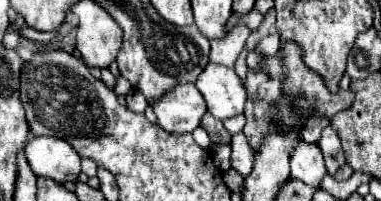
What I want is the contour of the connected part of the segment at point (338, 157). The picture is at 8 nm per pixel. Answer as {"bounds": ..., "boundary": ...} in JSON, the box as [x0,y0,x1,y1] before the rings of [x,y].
{"bounds":[318,127,346,175],"boundary":[[[326,127],[326,129],[322,131],[322,137],[320,137],[318,145],[320,145],[322,151],[324,151],[328,175],[334,175],[334,171],[340,169],[340,167],[346,163],[346,159],[344,159],[344,149],[342,149],[342,141],[340,141],[338,133],[336,133],[332,127]]]}

